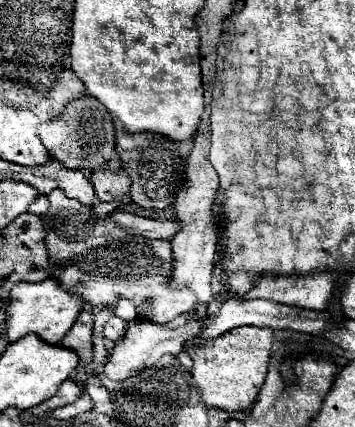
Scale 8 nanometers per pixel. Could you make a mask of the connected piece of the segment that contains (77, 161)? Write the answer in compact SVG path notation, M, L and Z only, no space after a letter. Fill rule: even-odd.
M84 95L82 99L72 101L56 121L48 121L40 125L38 135L46 149L52 153L52 159L62 161L68 165L68 169L96 169L96 167L108 167L108 169L120 169L122 161L114 149L114 123L106 107L96 101L90 95Z

